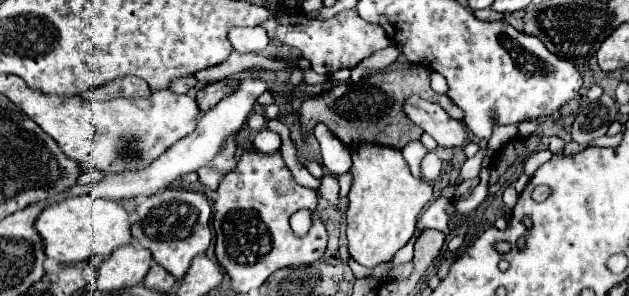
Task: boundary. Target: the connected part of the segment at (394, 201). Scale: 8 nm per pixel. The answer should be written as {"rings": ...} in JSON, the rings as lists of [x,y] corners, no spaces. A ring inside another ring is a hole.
{"rings":[[[361,144],[351,152],[351,160],[353,164],[349,172],[353,176],[353,184],[347,208],[349,254],[361,266],[375,268],[389,262],[395,252],[411,240],[417,216],[431,200],[433,188],[409,172],[399,150],[379,144]]]}

